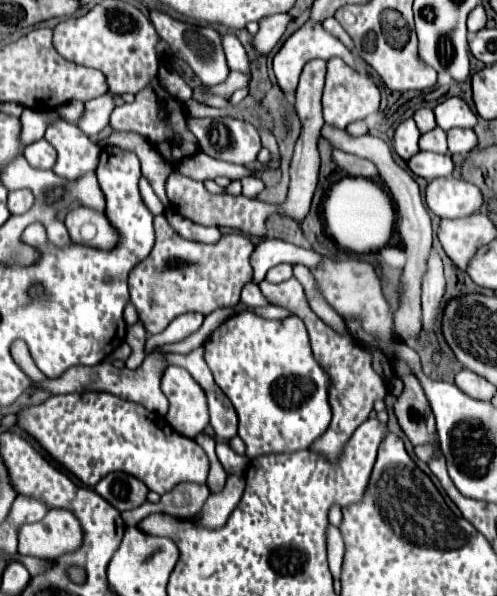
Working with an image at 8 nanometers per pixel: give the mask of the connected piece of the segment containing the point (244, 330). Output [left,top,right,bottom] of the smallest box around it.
[204,310,332,458]

